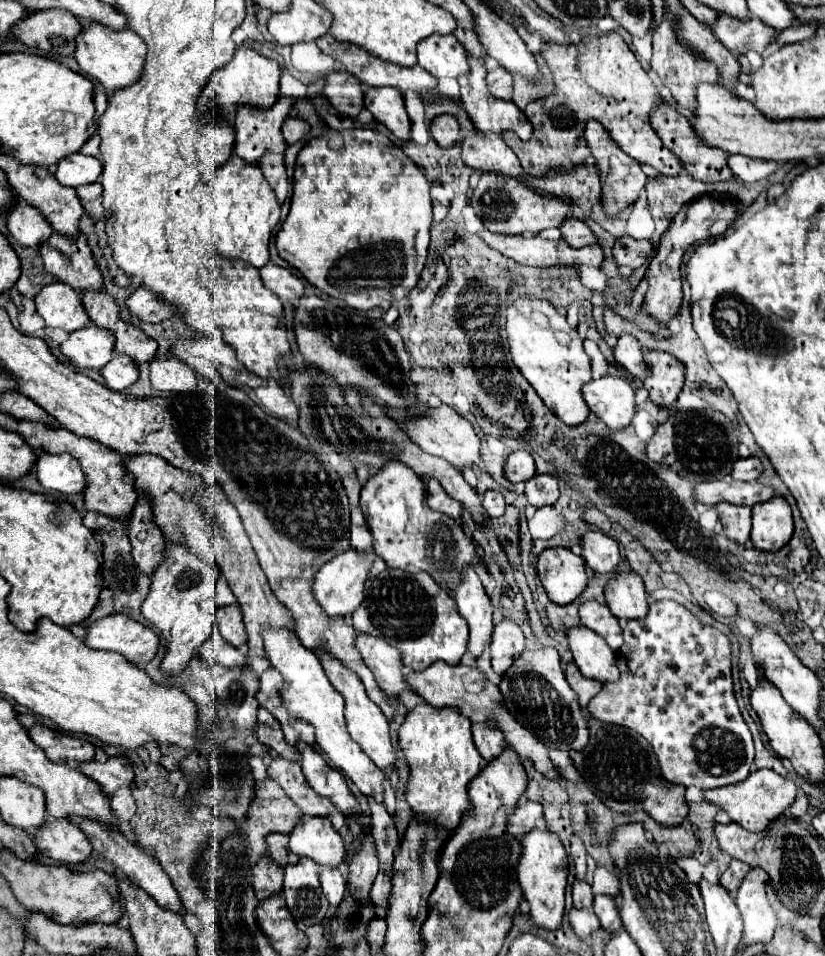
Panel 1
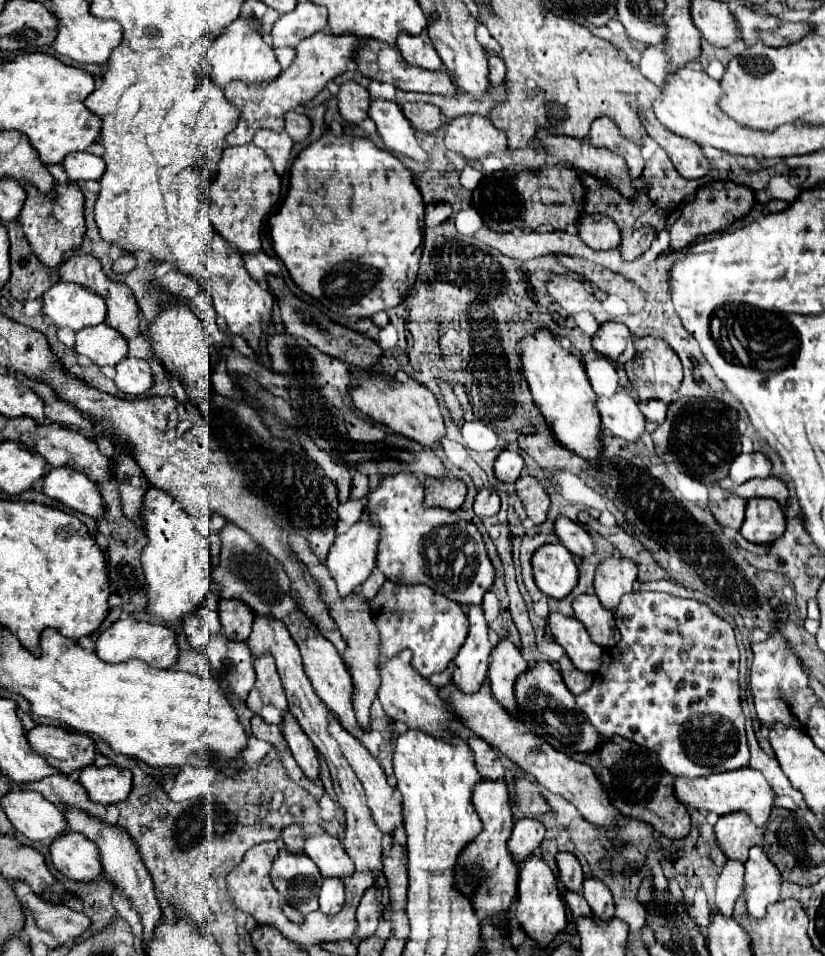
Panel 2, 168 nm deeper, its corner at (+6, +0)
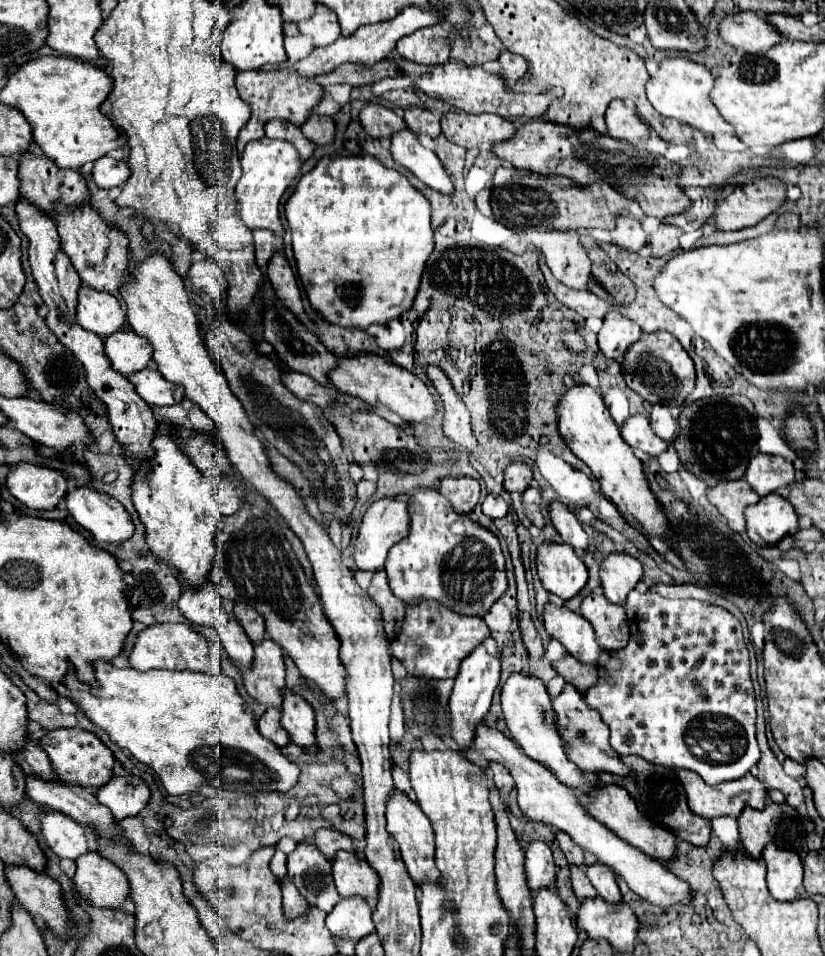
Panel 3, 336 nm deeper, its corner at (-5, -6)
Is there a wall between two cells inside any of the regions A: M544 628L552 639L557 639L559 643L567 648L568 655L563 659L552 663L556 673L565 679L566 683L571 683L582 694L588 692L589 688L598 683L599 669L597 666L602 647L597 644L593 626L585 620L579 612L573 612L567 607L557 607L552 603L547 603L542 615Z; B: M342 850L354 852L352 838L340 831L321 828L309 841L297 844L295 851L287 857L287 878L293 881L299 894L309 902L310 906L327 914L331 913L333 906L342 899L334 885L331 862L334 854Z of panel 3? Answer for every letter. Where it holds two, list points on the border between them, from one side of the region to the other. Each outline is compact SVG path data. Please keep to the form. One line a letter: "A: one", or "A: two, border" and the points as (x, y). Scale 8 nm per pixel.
A: two, border (568, 654), (570, 653), (582, 662), (596, 666)
B: two, border (309, 842), (319, 851), (330, 861)

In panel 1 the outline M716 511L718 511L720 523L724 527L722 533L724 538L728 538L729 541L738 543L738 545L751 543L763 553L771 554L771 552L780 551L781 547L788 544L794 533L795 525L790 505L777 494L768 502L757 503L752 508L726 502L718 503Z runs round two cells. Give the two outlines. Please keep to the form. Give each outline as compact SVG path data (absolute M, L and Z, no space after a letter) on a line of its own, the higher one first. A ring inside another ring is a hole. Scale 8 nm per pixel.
M775 497L751 508L751 532L749 542L763 553L780 551L788 544L795 529L792 511L785 499Z
M718 503L716 505L718 517L723 528L723 537L729 541L746 545L751 532L751 507L732 505L731 503Z

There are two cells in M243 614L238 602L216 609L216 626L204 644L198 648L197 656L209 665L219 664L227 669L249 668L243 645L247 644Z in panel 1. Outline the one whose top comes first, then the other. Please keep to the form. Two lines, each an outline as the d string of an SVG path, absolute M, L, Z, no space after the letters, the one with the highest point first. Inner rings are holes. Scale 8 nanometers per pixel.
M238 602L216 609L216 625L228 644L241 649L244 644L247 644L248 635Z
M217 625L213 628L208 639L204 641L204 644L198 648L197 656L211 666L219 664L227 669L249 668L246 652L225 642Z

